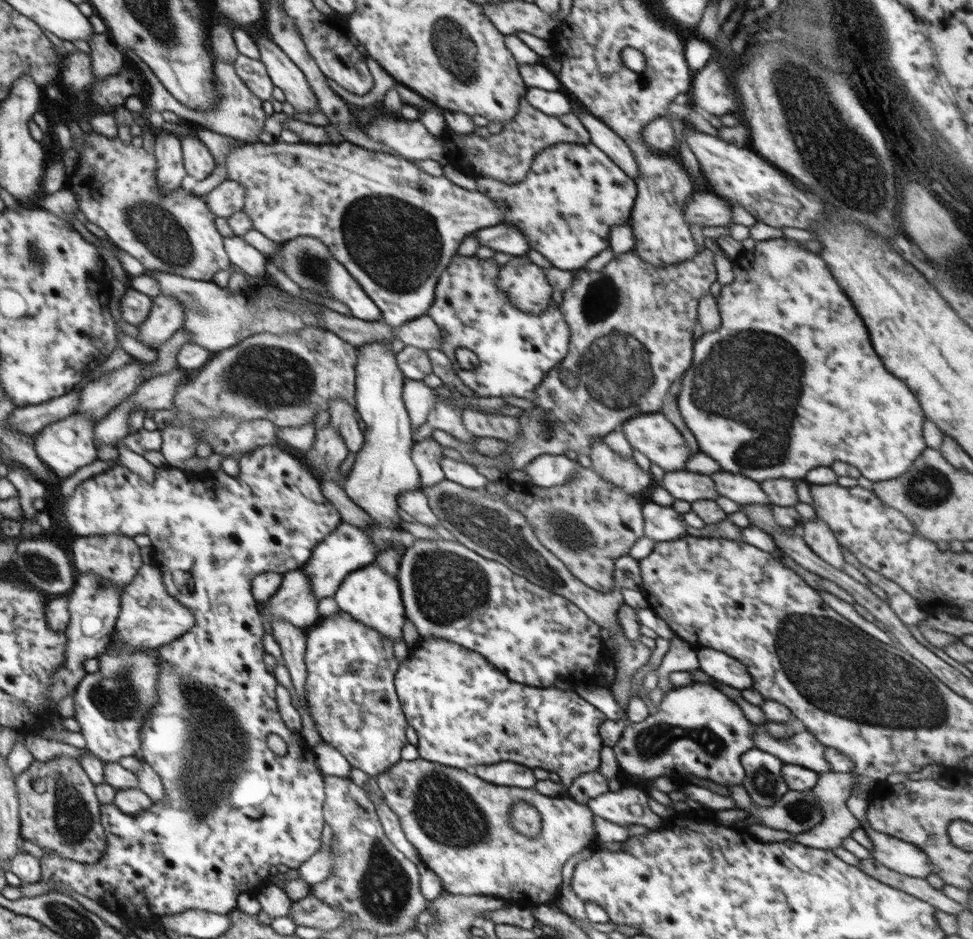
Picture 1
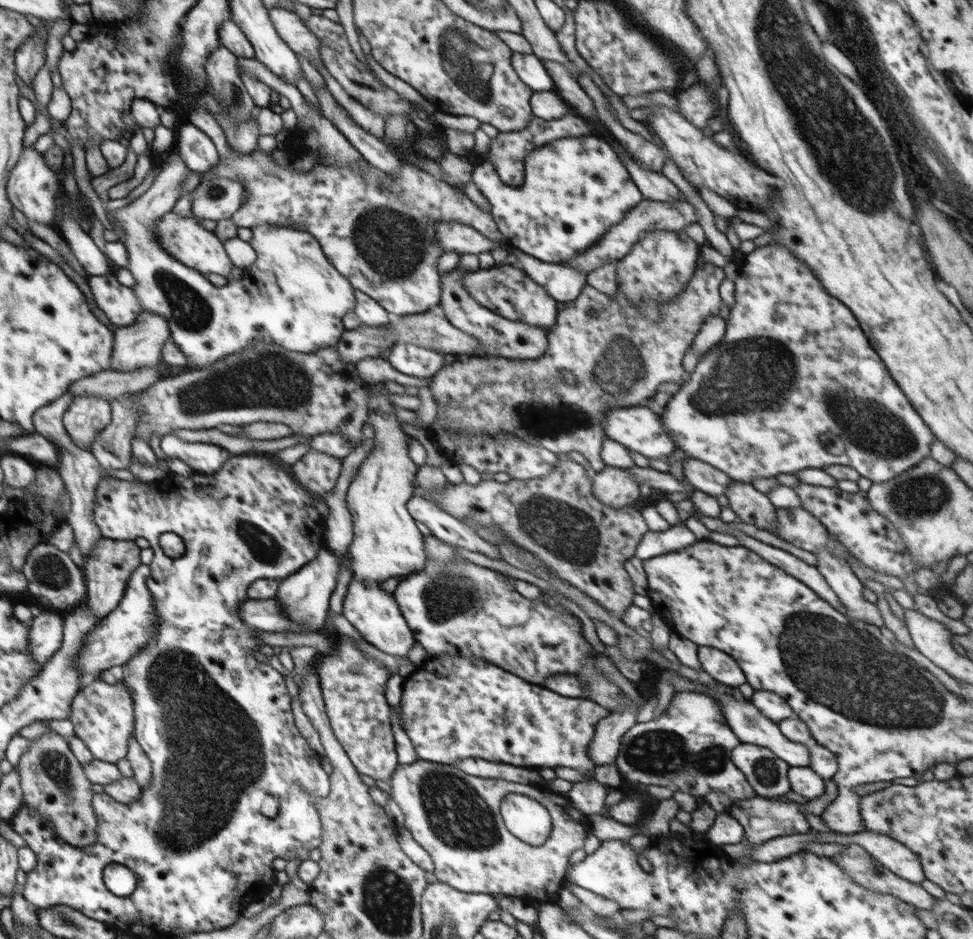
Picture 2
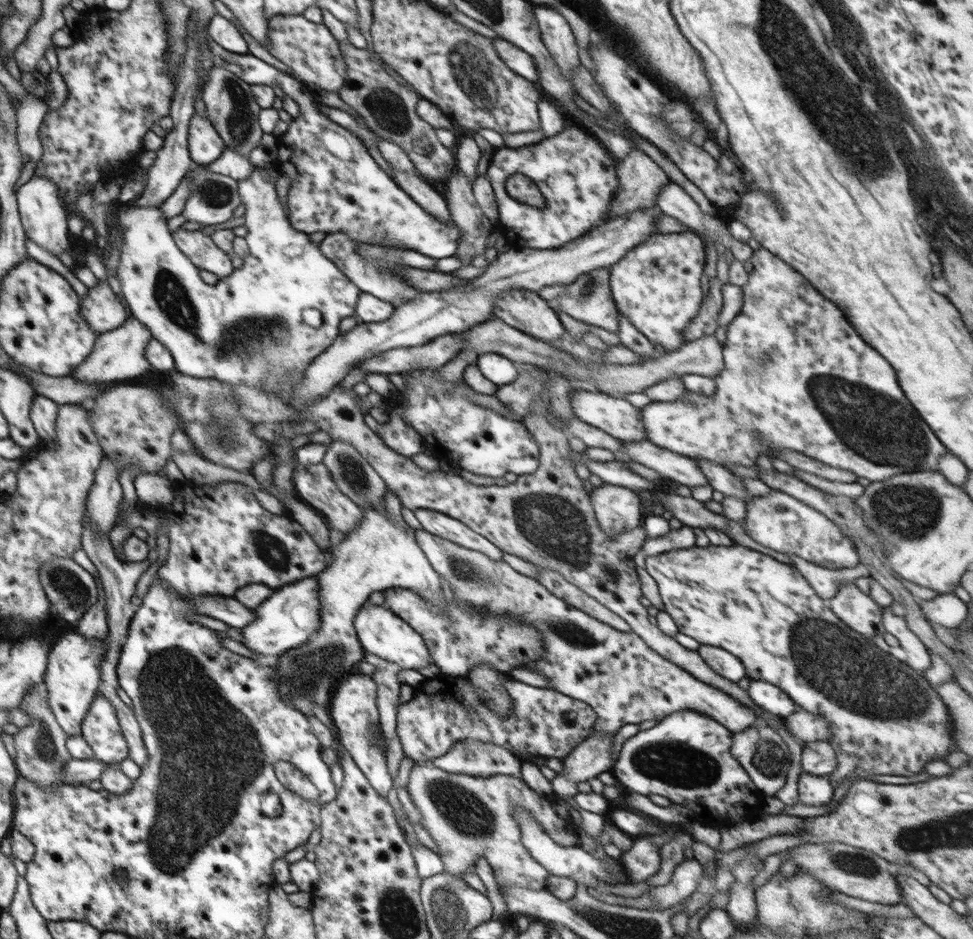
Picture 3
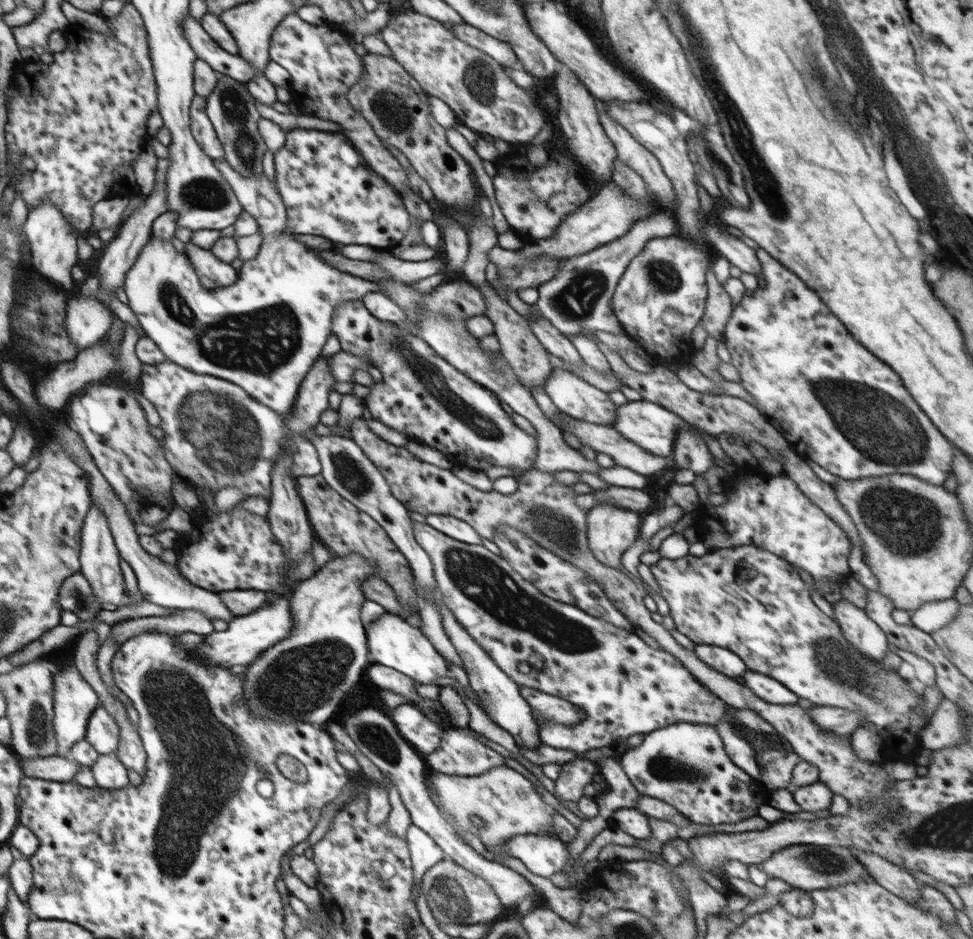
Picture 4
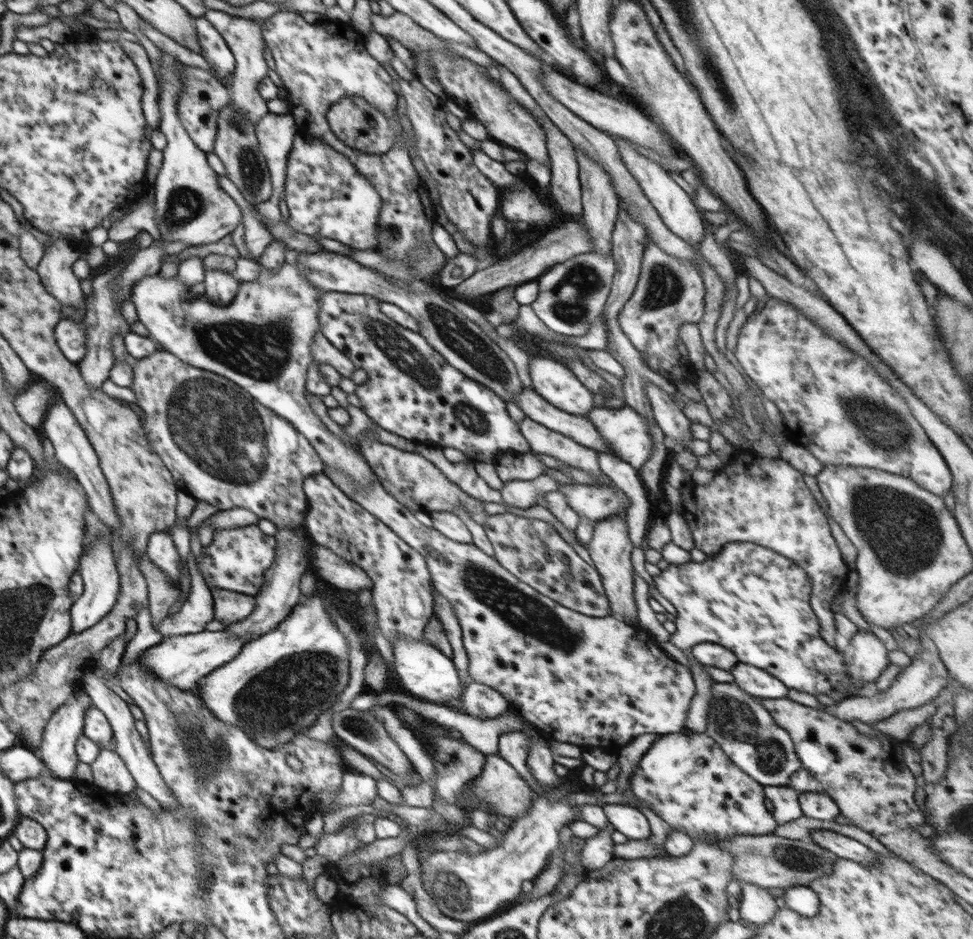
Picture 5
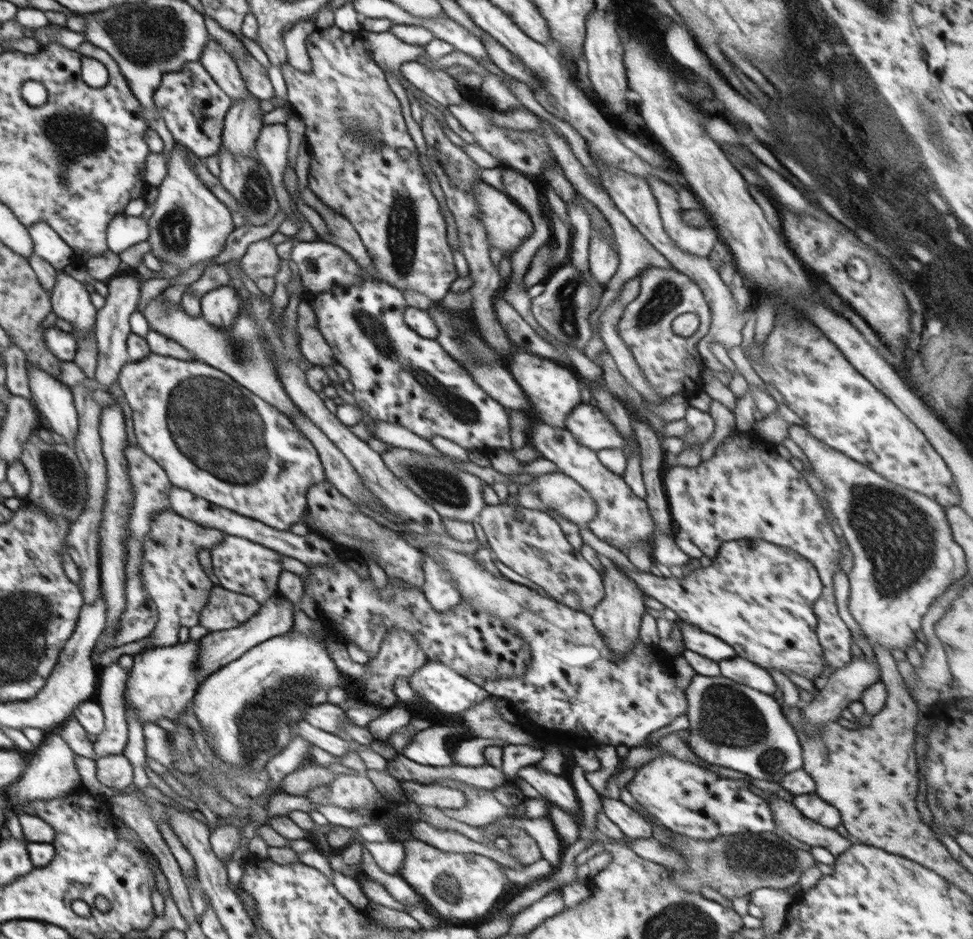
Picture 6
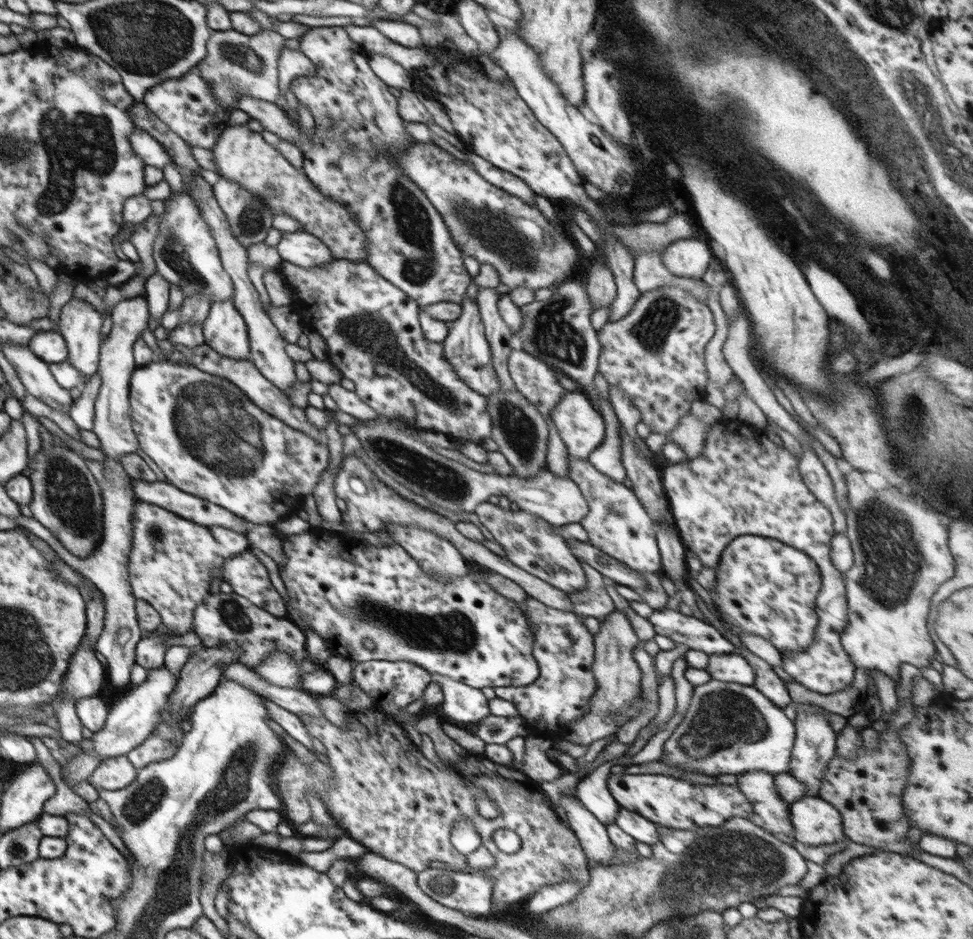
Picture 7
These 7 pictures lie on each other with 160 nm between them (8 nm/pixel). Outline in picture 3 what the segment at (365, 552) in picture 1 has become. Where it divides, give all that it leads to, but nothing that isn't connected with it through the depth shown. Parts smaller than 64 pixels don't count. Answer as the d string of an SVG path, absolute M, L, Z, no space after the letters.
M317 576L303 578L278 588L255 609L255 617L242 629L244 646L257 655L280 655L291 648L299 647L320 628L321 609Z

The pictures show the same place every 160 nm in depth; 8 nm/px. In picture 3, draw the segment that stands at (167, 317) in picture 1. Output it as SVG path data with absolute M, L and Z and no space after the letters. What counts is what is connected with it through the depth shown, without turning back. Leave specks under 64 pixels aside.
M130 316L123 326L99 334L92 352L70 375L72 378L84 382L113 382L134 379L151 367L145 355L145 348L152 339L154 338L146 326L142 325L134 316Z

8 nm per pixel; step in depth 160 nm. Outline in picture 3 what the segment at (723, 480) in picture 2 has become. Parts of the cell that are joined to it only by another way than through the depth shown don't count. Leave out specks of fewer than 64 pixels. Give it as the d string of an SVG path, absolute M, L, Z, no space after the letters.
M621 441L621 444L632 461L653 468L664 478L690 488L709 483L695 459L660 448L650 441L640 443Z

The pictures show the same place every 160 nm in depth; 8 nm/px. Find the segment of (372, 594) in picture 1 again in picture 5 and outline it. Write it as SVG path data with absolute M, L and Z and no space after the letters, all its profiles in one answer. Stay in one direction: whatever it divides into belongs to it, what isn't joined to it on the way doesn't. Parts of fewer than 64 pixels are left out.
M399 638L392 646L394 670L410 696L447 706L464 693L465 686L462 686L462 682L458 678L453 660L442 654L434 644L430 644L425 639Z

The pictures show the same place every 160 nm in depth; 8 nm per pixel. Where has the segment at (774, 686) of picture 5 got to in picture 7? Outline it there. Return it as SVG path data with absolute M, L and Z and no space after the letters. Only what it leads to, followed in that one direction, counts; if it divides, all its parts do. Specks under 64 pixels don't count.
M735 652L714 654L709 658L707 672L711 679L754 686L754 681L756 681L754 669L741 655Z

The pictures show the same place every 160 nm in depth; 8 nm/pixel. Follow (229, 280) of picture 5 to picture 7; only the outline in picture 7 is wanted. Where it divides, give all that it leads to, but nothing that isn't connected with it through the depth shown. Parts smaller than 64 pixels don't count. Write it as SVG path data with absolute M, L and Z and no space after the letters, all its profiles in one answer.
M232 300L211 303L203 323L203 337L205 344L222 356L236 360L250 359L246 322Z

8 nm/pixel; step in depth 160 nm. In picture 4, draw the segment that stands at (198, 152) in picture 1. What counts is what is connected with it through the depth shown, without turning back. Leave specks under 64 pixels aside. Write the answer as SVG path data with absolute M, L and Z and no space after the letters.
M195 95L190 105L190 128L198 146L210 158L223 158L224 151L214 130L213 124L206 112L207 97Z

